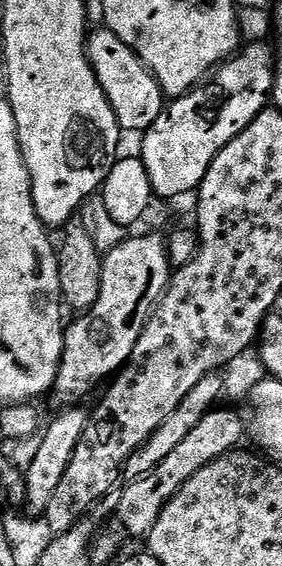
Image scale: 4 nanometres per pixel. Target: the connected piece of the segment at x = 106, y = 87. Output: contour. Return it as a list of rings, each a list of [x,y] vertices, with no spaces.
[[[108,29],[91,30],[86,44],[86,55],[90,65],[100,81],[100,89],[108,97],[112,109],[118,118],[119,128],[125,131],[144,133],[156,121],[164,106],[164,96],[152,72],[138,59],[138,55],[116,33]]]

